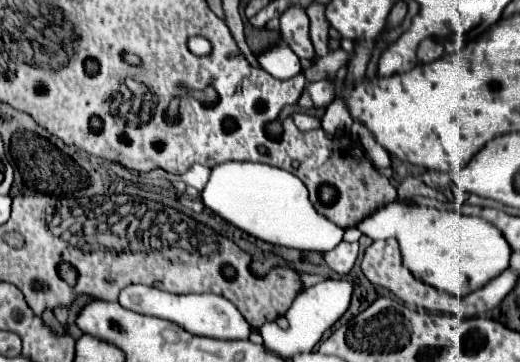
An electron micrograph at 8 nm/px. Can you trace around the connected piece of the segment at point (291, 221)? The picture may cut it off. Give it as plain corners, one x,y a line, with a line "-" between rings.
227,161
215,165
201,198
205,207
231,225
273,245
327,253
337,247
345,235
341,227
315,211
309,201
309,191
299,177
265,163

